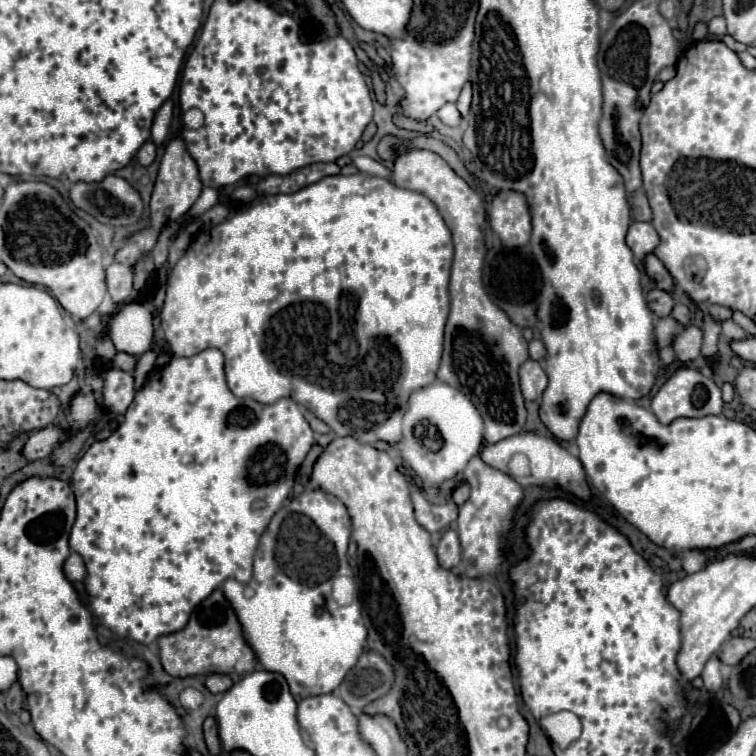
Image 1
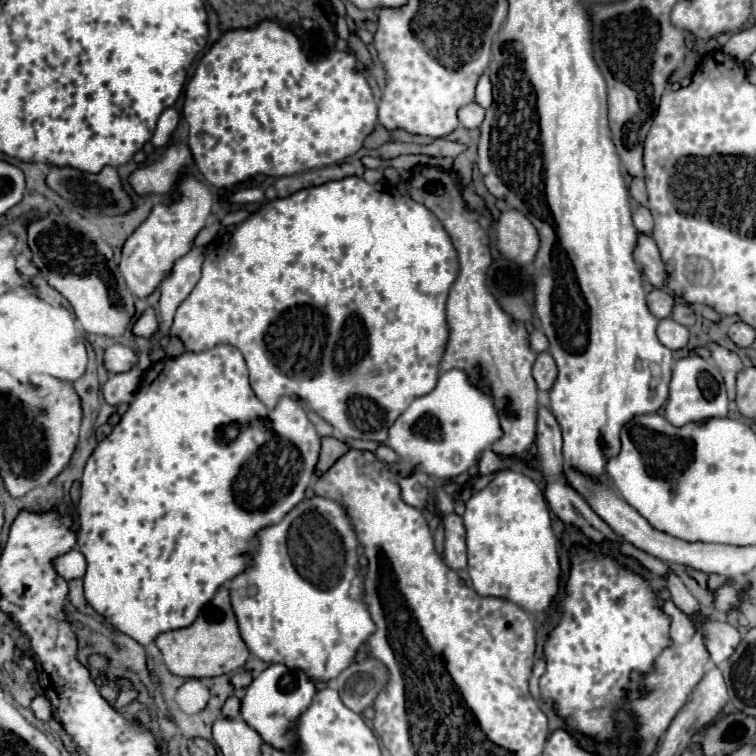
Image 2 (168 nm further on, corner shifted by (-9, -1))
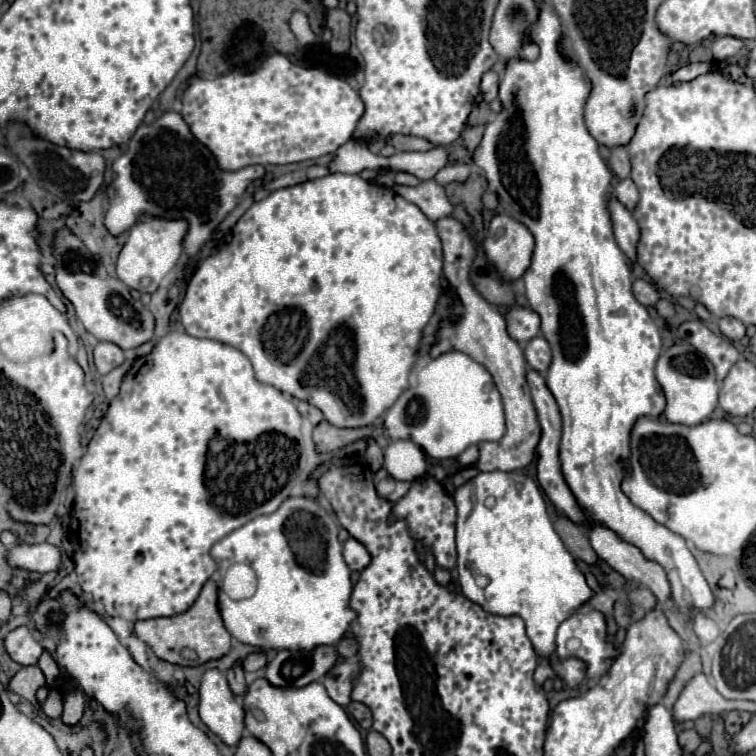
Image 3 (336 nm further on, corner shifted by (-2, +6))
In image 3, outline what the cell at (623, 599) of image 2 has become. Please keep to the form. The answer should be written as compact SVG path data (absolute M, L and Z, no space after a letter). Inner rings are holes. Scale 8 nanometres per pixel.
M587 610L587 612L575 612L573 616L569 616L557 630L557 638L555 638L557 650L555 656L559 662L567 660L567 658L577 658L585 664L585 678L597 678L599 676L599 666L605 660L613 660L621 654L619 648L615 648L615 644L609 640L607 634L607 616L599 610Z

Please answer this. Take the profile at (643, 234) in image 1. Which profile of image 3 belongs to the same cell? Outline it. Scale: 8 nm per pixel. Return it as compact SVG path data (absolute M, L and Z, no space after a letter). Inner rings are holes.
M619 180L613 188L613 196L627 208L627 210L633 210L637 204L639 204L639 192L637 192L637 186L633 184L633 180Z

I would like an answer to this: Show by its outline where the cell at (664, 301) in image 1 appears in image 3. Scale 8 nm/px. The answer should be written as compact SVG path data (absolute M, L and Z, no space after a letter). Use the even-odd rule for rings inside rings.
M635 280L633 284L633 294L635 298L643 304L643 306L655 306L659 300L657 290L653 288L653 284L649 284L647 280Z

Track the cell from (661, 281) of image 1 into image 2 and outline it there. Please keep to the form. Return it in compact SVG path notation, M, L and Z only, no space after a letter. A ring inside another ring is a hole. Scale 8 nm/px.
M638 233L638 243L634 247L634 261L638 263L640 271L654 287L664 287L664 279L666 279L664 263L660 259L658 245L654 243L654 239L650 235Z

